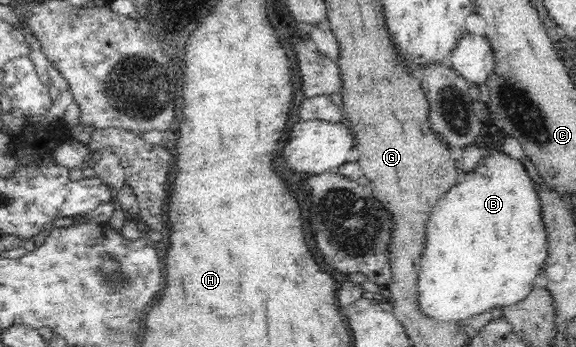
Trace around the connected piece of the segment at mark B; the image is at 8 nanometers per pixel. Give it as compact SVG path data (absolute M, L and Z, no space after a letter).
M490 148L484 151L481 161L470 170L466 171L462 182L456 182L450 190L443 194L438 200L434 210L430 213L430 218L426 222L426 244L421 259L421 271L418 279L418 303L422 307L424 313L434 317L434 319L460 321L474 317L490 308L501 308L502 305L511 305L516 301L525 297L534 286L534 279L541 274L543 263L547 258L547 240L548 234L543 222L541 208L541 199L538 187L535 181L530 177L530 172L526 168L526 164L518 158L512 158L510 154L498 150L498 148Z

